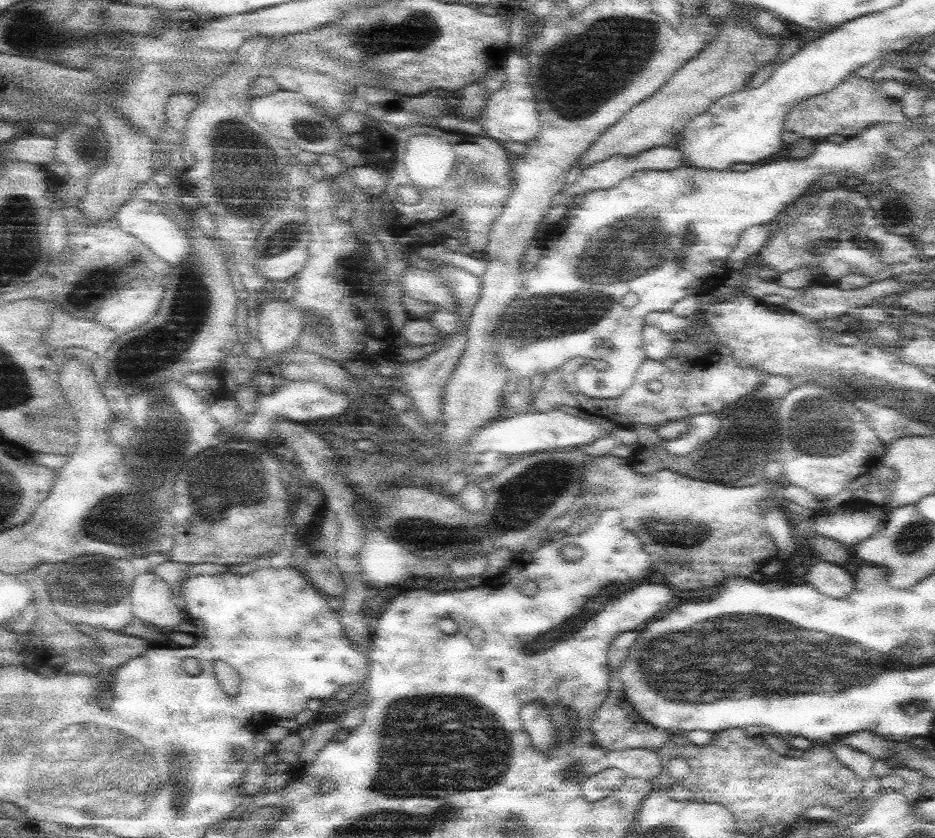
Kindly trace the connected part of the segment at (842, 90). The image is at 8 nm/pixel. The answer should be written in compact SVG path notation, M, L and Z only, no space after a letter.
M851 72L831 92L823 92L819 96L807 98L801 104L795 104L793 110L783 120L781 142L785 144L785 148L797 148L797 144L803 140L817 144L817 142L825 142L829 136L853 138L873 124L903 126L907 122L907 116L903 114L901 98L887 96L885 92L881 92L883 82L885 80L877 82L873 78L859 78Z

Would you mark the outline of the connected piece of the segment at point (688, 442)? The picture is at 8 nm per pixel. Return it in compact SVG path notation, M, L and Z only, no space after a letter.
M709 412L709 414L697 414L693 418L689 418L689 432L673 442L663 442L659 440L659 436L655 434L657 428L653 426L645 426L645 424L631 424L631 430L637 434L637 444L643 444L643 446L657 446L657 444L663 444L671 454L687 454L687 452L693 452L699 444L707 442L717 430L719 430L719 424L721 424L721 414L717 412Z

